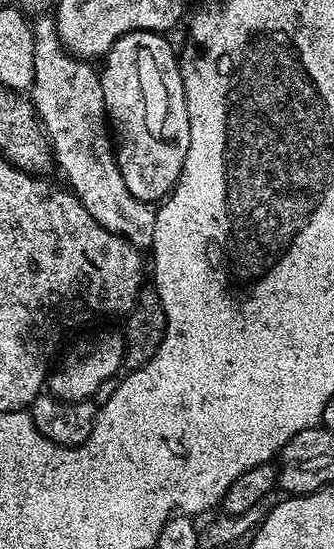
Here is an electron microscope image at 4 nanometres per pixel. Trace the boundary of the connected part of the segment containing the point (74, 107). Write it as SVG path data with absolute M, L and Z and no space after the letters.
M51 16L34 19L35 84L29 97L35 104L47 141L51 144L54 165L67 177L66 185L80 204L109 232L121 236L141 252L150 251L153 244L156 207L137 200L125 185L117 151L109 133L105 100L99 83L100 71L90 61L68 54L59 39L59 29Z

